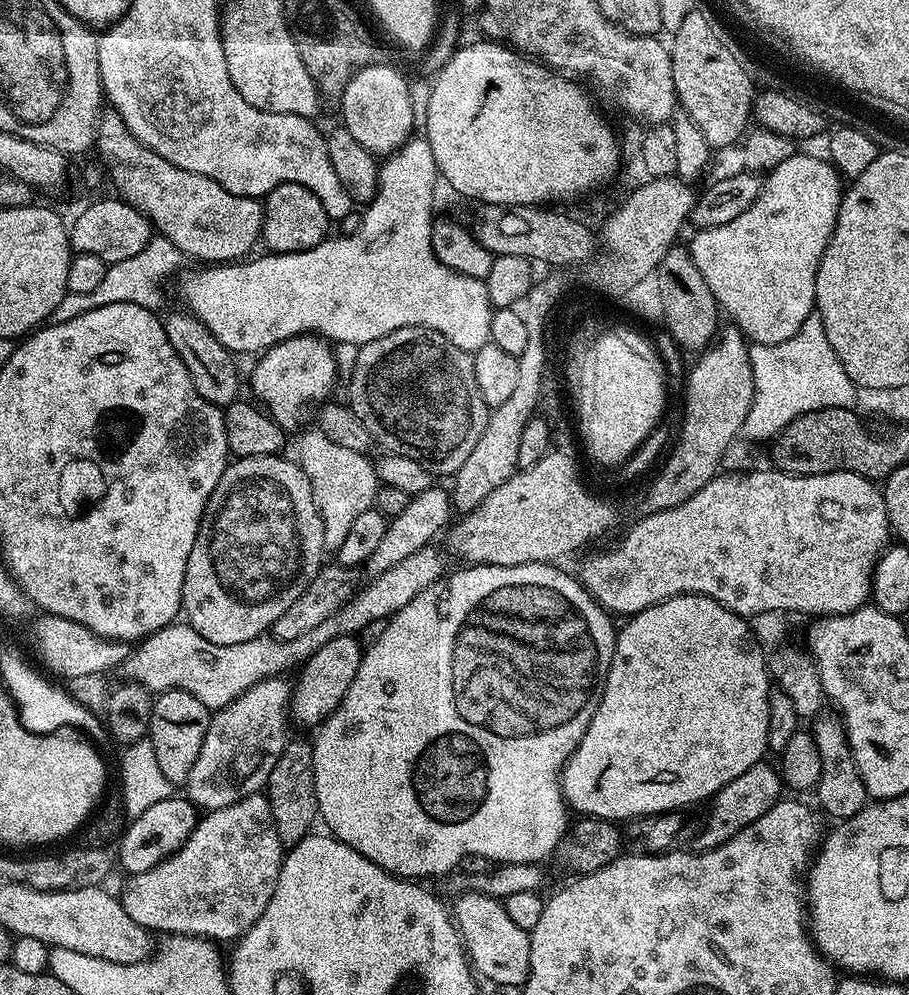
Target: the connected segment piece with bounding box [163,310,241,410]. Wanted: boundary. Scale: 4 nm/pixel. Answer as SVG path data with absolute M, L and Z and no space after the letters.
M187 310L179 311L163 317L166 338L170 338L174 354L182 358L182 366L186 366L190 382L194 382L194 390L198 390L198 394L215 408L228 408L241 395L240 376L236 373L235 362L232 361L235 360L233 353L226 346L222 346L222 342L218 342L214 334L210 334L210 330L200 319Z

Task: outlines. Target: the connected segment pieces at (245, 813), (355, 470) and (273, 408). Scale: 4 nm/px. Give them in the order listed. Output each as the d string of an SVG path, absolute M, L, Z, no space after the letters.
M267 795L247 796L230 806L213 808L201 815L190 838L186 838L184 845L173 856L167 856L142 874L127 877L128 885L119 901L134 922L153 933L235 942L246 930L250 930L250 926L254 926L254 922L258 922L266 910L274 894L274 886L278 886L278 874L285 855L286 849L278 838Z
M322 431L303 432L299 433L300 445L294 456L300 469L312 483L314 498L322 518L324 547L335 550L342 546L354 518L358 518L358 514L366 514L366 510L376 503L376 466L367 455L338 446L338 442L332 442Z
M319 335L291 336L289 340L267 349L257 360L260 361L252 368L251 395L285 430L299 429L299 424L308 416L308 407L327 401L331 397L328 395L336 388L336 354L333 345Z

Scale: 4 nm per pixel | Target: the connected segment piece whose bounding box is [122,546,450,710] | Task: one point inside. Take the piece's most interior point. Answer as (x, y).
(176, 656)

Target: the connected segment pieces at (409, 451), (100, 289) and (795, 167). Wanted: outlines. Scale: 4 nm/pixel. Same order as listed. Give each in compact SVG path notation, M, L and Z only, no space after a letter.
M406 326L405 328L394 330L390 334L382 334L382 338L374 338L374 342L366 342L359 345L356 349L354 370L347 377L347 380L347 403L350 405L354 415L362 420L362 424L369 430L375 443L380 448L384 447L383 451L385 453L393 452L406 458L414 458L414 462L422 462L422 466L426 466L426 470L430 470L433 474L440 475L441 472L442 475L451 477L462 466L462 462L466 462L466 458L470 455L470 450L474 450L474 446L478 446L478 438L482 438L482 430L486 430L490 409L487 402L482 398L482 390L478 390L478 378L474 378L472 356L469 353L458 350L458 346L454 346L454 342L442 338L442 334L438 334L438 330Z
M153 235L152 240L134 258L126 258L117 264L109 264L106 278L90 294L74 294L69 292L58 302L50 317L51 323L70 322L70 318L78 318L78 314L86 314L86 310L94 310L98 306L106 306L114 302L126 302L134 306L142 306L153 310L159 309L164 300L164 283L180 268L182 253L174 246L174 242L165 236Z
M797 154L786 158L782 166L767 173L763 188L748 210L732 222L695 233L690 255L694 266L702 270L706 286L714 294L717 305L733 325L744 333L752 344L773 344L794 338L816 307L816 275L822 254L832 237L838 218L842 195L842 176L827 159Z

